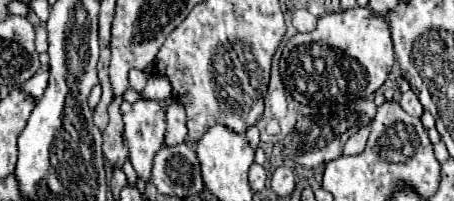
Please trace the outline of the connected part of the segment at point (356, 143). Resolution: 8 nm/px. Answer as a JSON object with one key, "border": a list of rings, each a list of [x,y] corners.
{"border":[[[369,126],[357,130],[357,132],[347,140],[347,144],[345,144],[345,148],[343,148],[343,154],[345,154],[345,156],[355,156],[355,154],[363,152],[363,148],[365,148],[365,144],[367,144],[367,138],[369,138]]]}

